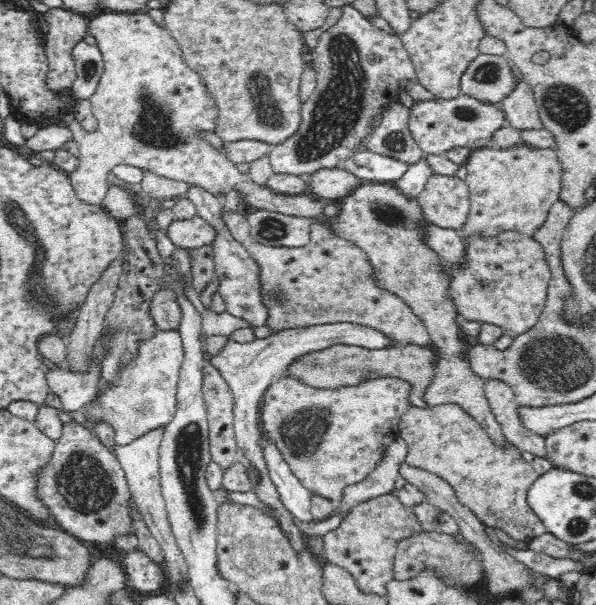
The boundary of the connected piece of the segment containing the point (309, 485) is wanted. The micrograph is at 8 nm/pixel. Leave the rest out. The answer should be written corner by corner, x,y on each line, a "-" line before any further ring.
285,376
267,388
260,404
261,430
273,441
295,477
313,494
338,502
345,488
361,482
373,472
387,447
398,436
402,416
409,411
410,384
393,376
369,378
357,386
313,388
298,378

